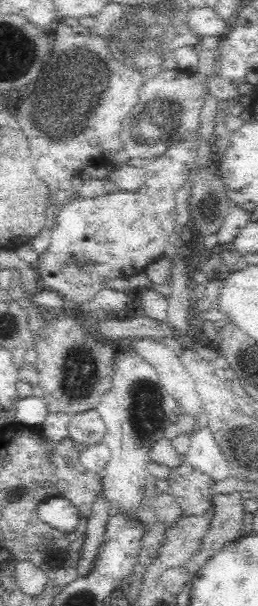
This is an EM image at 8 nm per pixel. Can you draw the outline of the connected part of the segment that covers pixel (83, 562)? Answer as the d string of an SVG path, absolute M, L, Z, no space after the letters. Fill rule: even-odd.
M101 490L101 496L95 500L93 510L86 524L81 554L75 567L79 576L83 576L89 570L91 563L98 555L99 547L105 542L104 534L107 530L110 514L102 493Z

